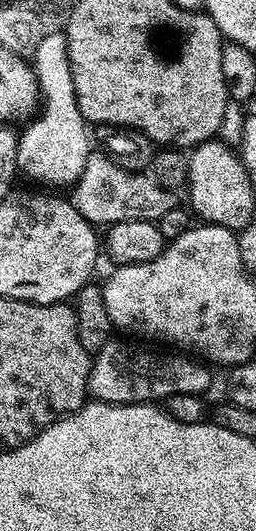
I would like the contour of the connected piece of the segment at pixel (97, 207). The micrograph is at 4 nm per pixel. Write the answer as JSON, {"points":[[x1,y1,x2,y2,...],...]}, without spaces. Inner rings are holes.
{"points":[[104,152,90,153,79,180,71,187,73,206,87,221,101,228,127,220,157,222,163,212,171,212,171,208,178,205,177,197,174,191,163,189,148,173,125,170]]}

